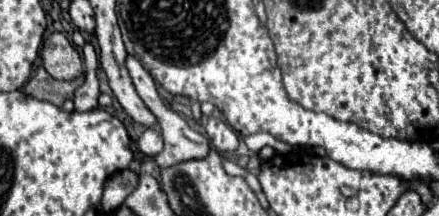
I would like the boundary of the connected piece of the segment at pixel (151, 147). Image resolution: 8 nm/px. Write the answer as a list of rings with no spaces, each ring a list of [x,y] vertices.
[[[146,129],[140,137],[138,137],[138,149],[144,155],[156,155],[162,151],[162,135],[156,129]]]

